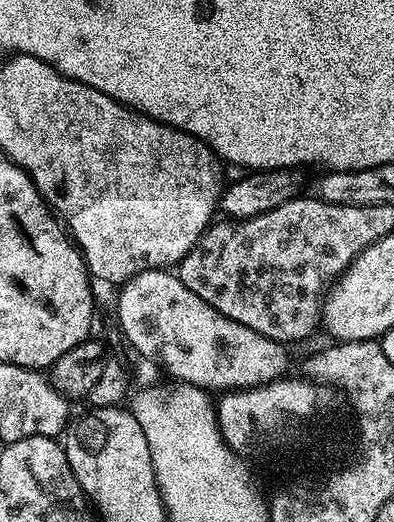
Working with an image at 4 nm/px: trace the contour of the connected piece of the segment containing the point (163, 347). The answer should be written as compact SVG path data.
M148 270L139 272L127 280L117 294L117 322L125 333L125 338L145 358L150 358L157 366L162 366L178 383L195 386L206 392L228 392L246 390L252 386L262 386L275 382L286 373L289 366L289 354L284 345L251 328L243 328L235 320L223 316L207 300L199 300L191 288L179 280L176 273L169 270Z

